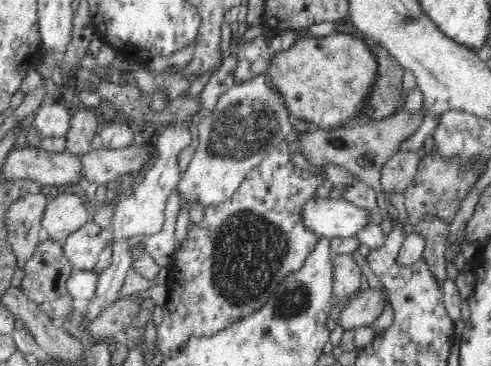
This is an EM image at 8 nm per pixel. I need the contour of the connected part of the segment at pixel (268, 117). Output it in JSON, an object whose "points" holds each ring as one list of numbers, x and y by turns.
{"points":[[266,73,254,77,252,80,237,83,217,102,216,108,202,116,198,125,198,139,200,145,193,154,187,169,181,173,175,190,181,202,188,206,191,211,192,205,200,203,204,207,219,205,229,199,240,187,246,174,256,167,268,154,272,147,284,142,287,135,296,131,293,129,293,120,286,110,286,104,282,96,268,88]]}

